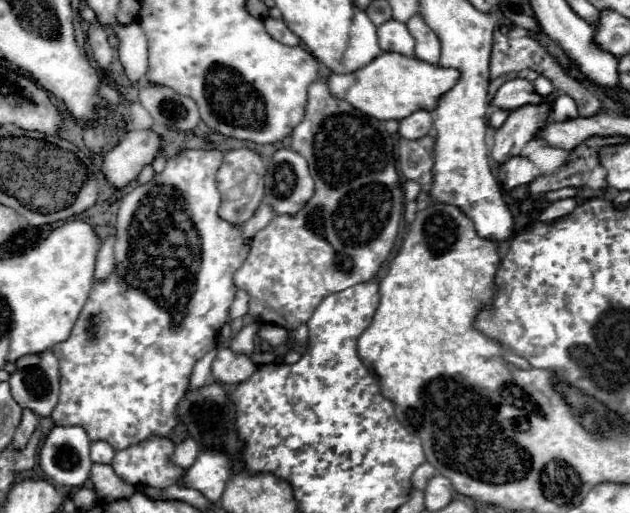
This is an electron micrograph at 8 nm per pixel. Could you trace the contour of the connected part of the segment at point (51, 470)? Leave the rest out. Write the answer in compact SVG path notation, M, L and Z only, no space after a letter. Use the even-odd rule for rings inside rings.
M54 427L40 449L40 467L56 487L82 487L90 475L90 439L82 427Z

